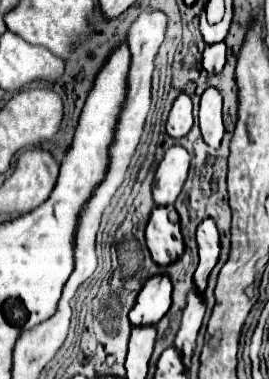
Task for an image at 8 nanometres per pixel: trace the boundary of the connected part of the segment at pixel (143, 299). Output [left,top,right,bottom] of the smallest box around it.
[129,271,171,325]

